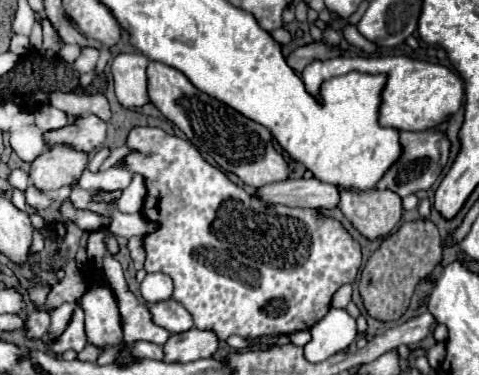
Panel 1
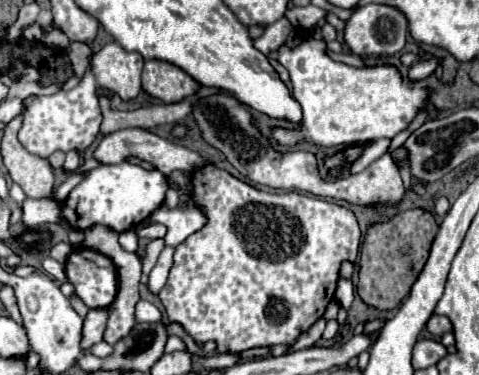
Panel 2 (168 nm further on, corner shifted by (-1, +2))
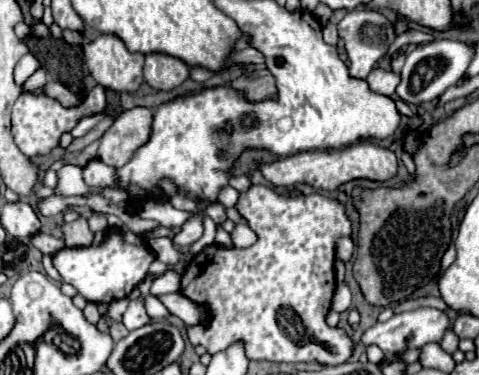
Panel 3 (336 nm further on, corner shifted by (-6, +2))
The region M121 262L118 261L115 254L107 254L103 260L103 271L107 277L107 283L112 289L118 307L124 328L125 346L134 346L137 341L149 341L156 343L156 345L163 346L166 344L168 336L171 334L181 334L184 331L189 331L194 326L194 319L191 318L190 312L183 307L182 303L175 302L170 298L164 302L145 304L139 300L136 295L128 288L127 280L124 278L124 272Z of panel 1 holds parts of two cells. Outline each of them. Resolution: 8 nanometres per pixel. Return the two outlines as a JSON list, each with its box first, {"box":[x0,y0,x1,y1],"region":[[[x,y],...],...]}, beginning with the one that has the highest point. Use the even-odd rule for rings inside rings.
[{"box":[103,254,171,346],"region":[[[107,254],[103,260],[103,271],[107,277],[107,283],[112,289],[124,328],[125,346],[134,346],[137,341],[149,341],[156,345],[166,344],[171,335],[164,327],[159,327],[151,316],[150,308],[145,302],[139,300],[128,288],[127,280],[121,262],[115,254]]]},{"box":[148,298,194,334],"region":[[[170,298],[164,302],[148,305],[154,322],[171,334],[181,334],[194,326],[194,319],[182,303]]]}]

